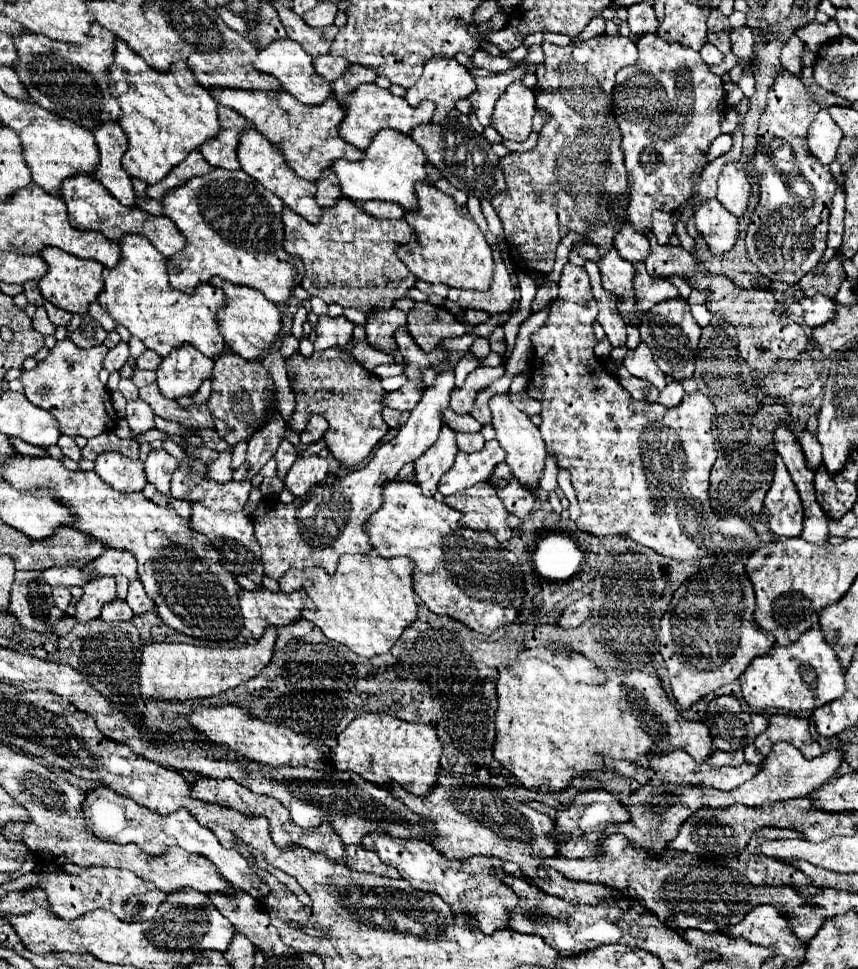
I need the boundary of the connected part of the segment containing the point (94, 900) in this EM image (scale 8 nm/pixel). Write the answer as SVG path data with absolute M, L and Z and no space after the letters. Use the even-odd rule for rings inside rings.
M47 865L41 867L41 881L37 883L45 893L54 914L64 920L75 920L84 913L95 911L99 907L115 913L121 921L147 921L153 919L157 913L157 907L167 899L167 895L157 889L153 883L147 883L143 879L137 879L137 875L129 871L119 871L119 869L105 869L105 867L77 867L77 865L67 865L59 867L55 871L47 871ZM107 897L113 897L113 903L107 905Z

